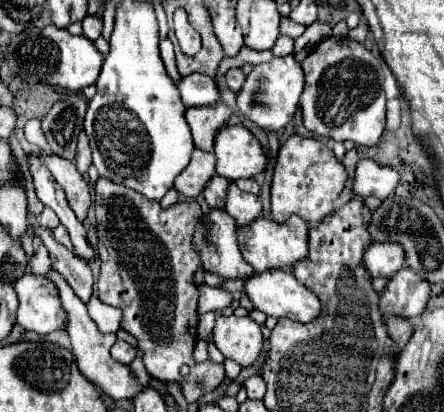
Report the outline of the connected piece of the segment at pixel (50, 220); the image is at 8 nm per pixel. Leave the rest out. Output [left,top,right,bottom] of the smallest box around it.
[40,207,60,229]

